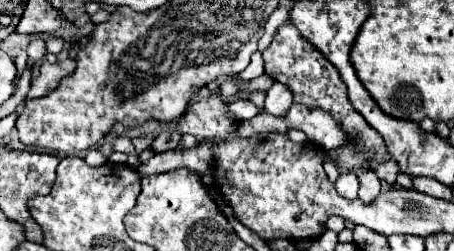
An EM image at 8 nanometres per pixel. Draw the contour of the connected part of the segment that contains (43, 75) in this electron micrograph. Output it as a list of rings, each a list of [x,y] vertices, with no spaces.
[[[46,58],[40,60],[40,74],[32,80],[26,100],[46,96],[54,86],[60,84],[60,80],[64,80],[64,76],[70,76],[74,70],[76,70],[76,60],[72,60],[72,58],[66,58],[56,64],[50,64]]]

